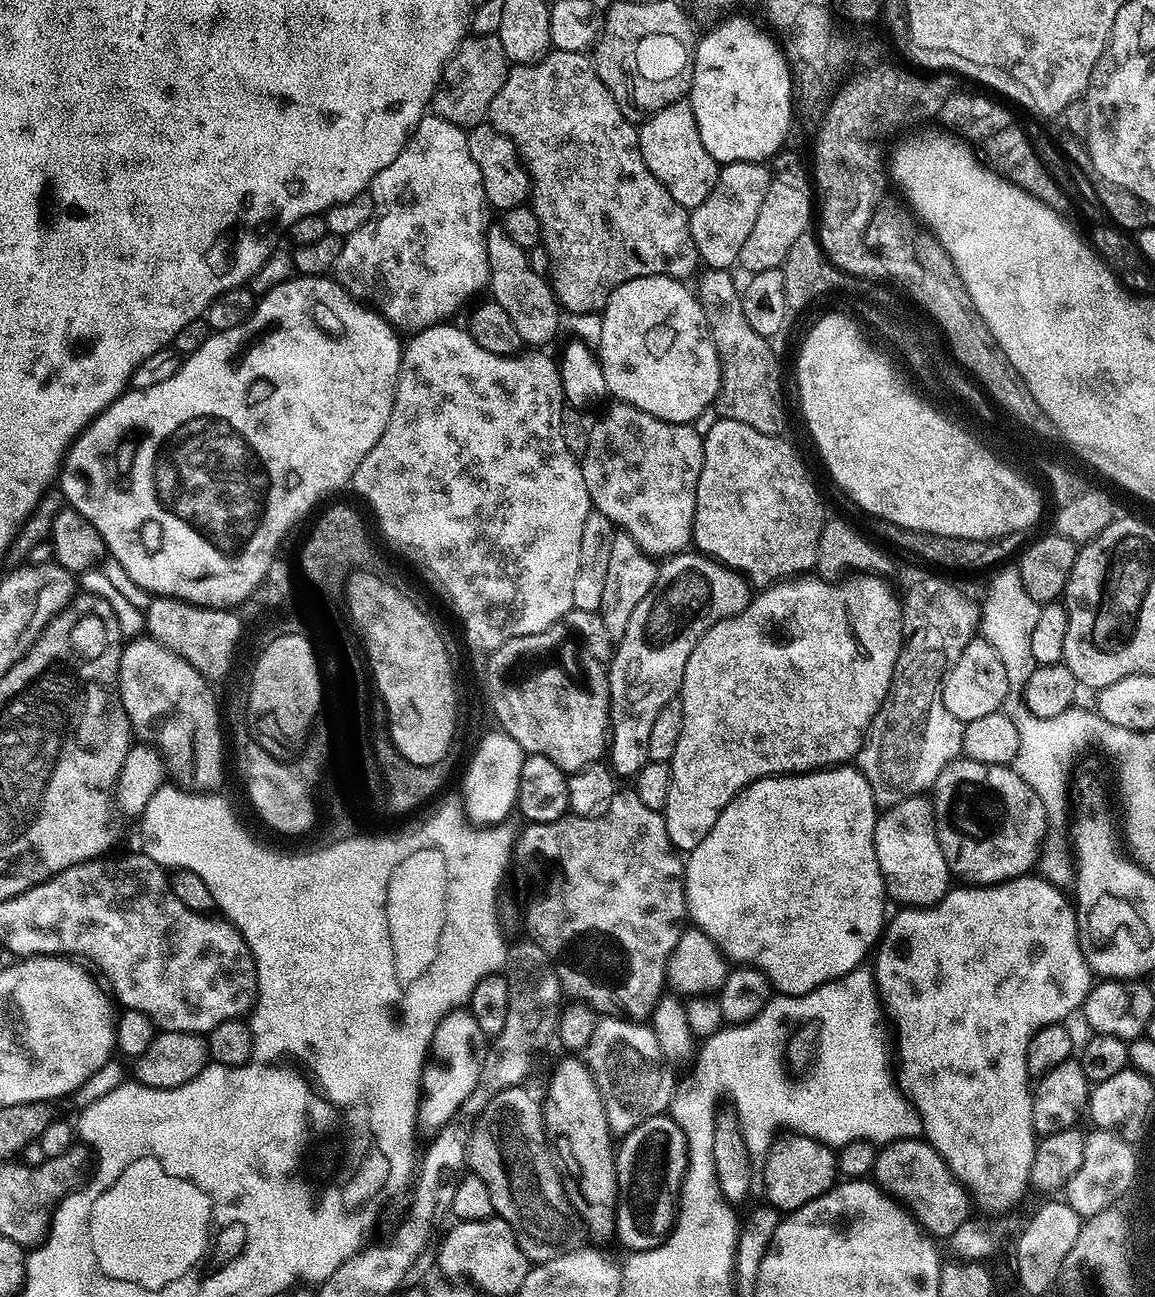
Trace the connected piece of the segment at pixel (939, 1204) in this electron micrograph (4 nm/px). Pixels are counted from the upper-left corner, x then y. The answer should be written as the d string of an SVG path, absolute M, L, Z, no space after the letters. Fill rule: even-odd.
M901 1138L881 1147L870 1173L878 1187L911 1212L916 1223L936 1238L947 1238L970 1218L970 1193L932 1149L927 1139Z

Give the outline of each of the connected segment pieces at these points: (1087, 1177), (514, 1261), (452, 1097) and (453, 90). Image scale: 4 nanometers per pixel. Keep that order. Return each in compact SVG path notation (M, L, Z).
M1101 1128L1089 1131L1084 1138L1082 1164L1068 1179L1062 1189L1066 1203L1082 1218L1109 1211L1120 1195L1133 1187L1132 1179L1136 1176L1136 1152L1129 1141L1123 1140L1115 1132L1107 1132Z
M495 1214L484 1220L454 1223L440 1244L436 1260L448 1278L468 1278L464 1276L515 1276L524 1277L533 1265L522 1252L515 1231Z
M457 1010L446 1014L434 1030L430 1055L420 1076L420 1107L416 1122L421 1133L435 1134L455 1116L455 1112L478 1086L486 1051L486 1037L471 1011Z
M469 35L456 48L452 59L444 65L440 83L437 84L436 93L432 96L431 111L446 122L454 122L465 130L473 128L476 124L485 123L490 102L494 102L494 94L502 90L502 82L506 82L509 67L510 61L502 50L499 35Z

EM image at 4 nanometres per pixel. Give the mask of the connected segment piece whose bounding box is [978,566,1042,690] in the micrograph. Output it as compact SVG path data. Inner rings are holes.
M1001 567L991 573L992 581L988 584L988 593L984 596L984 604L979 605L979 635L994 650L998 650L998 658L1002 658L1002 666L1008 671L1008 682L1013 689L1023 689L1028 681L1028 674L1034 661L1030 654L1030 634L1034 634L1034 625L1038 623L1038 614L1042 605L1030 594L1026 594L1026 586L1022 586L1019 567Z

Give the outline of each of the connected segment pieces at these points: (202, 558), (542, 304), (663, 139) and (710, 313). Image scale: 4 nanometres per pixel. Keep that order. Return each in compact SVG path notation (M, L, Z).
M293 275L291 280L263 293L262 299L241 324L230 330L213 332L196 352L188 352L184 356L184 365L174 378L166 378L166 382L158 382L158 386L132 388L113 400L112 405L72 441L58 477L59 491L64 493L65 501L73 510L85 516L94 530L102 534L107 555L117 559L130 578L153 597L172 596L200 608L209 608L211 604L232 604L232 600L243 605L252 584L260 580L260 572L268 568L272 544L280 540L284 528L288 528L300 512L305 512L308 504L312 504L324 488L332 488L332 484L345 480L348 472L356 468L356 460L372 449L372 440L382 438L396 397L402 355L402 340L399 338L397 329L379 312L365 306L335 279L327 275Z
M489 227L484 233L486 238L486 258L488 259L488 288L491 299L495 300L506 314L510 314L510 322L518 330L521 341L528 346L548 346L561 331L560 318L562 309L552 292L551 283L541 273L536 272L529 253L517 246L506 234L503 227Z
M682 99L658 110L639 125L638 131L642 158L650 174L666 186L670 198L689 210L706 202L706 194L710 194L710 190L714 190L714 182L718 182L721 165L716 163L710 150L702 146L702 134L698 134L698 122L691 103Z
M708 268L701 271L698 299L706 314L706 322L712 330L712 341L720 359L720 389L716 395L714 412L721 420L742 422L754 426L767 436L780 436L788 424L784 413L784 384L780 381L780 364L772 353L767 339L759 336L746 322L742 310L741 289L732 281L732 272L727 268Z

